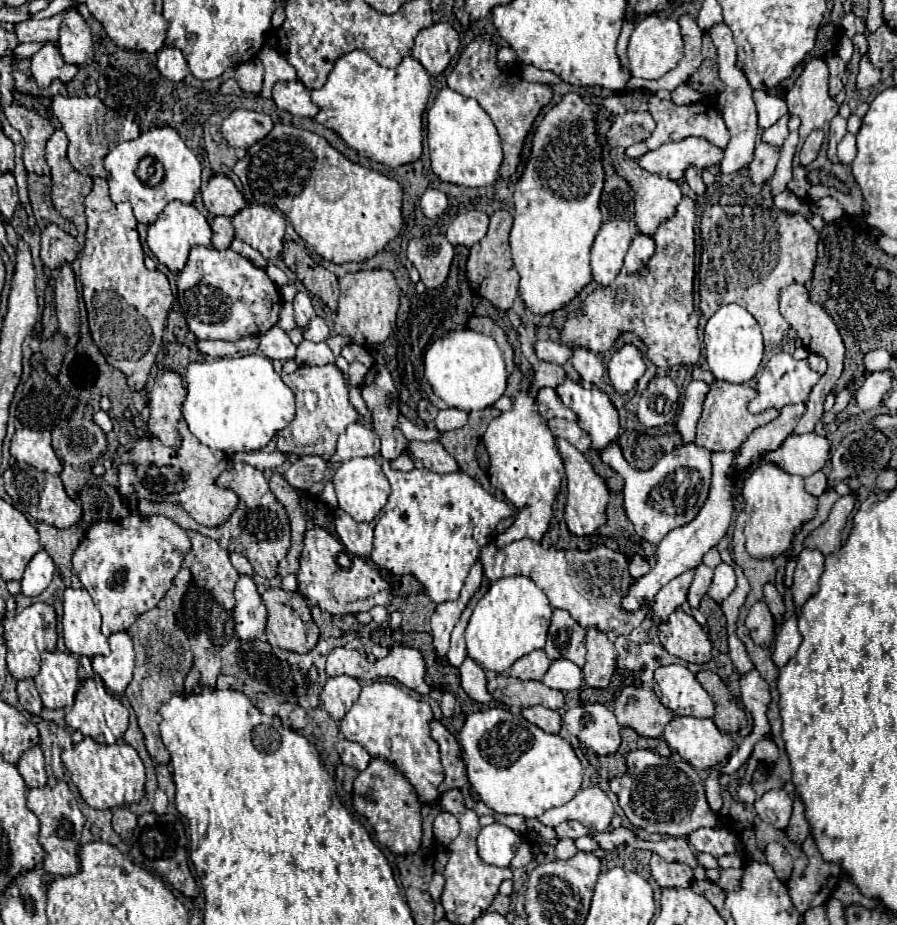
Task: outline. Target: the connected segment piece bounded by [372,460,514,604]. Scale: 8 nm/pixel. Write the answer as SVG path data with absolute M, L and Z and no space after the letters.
M382 460L382 470L392 486L392 492L374 528L372 560L392 574L412 574L418 582L422 582L426 594L436 604L458 600L470 566L478 560L480 550L496 538L498 522L514 514L512 508L488 494L474 478L464 472L434 474L426 468L414 468L412 472L394 472L386 460Z

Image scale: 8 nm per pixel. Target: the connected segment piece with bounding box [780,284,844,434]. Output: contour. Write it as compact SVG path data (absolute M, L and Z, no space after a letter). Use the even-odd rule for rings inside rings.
M790 284L786 286L782 292L780 292L780 312L784 316L784 320L790 324L790 328L798 334L798 338L806 340L808 338L808 350L814 352L814 354L820 354L826 358L828 362L828 370L824 372L824 376L818 380L818 384L812 388L808 400L806 400L806 412L804 416L800 418L794 434L806 434L806 432L812 432L814 430L814 424L820 420L822 416L822 404L824 404L824 398L828 396L828 392L834 388L836 380L840 378L842 374L842 360L844 360L844 344L842 344L842 338L838 334L838 328L832 320L832 316L824 310L822 304L818 302L812 302L810 300L810 292L804 284Z

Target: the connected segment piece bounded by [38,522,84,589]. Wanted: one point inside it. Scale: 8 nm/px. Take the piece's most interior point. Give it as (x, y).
(60, 544)

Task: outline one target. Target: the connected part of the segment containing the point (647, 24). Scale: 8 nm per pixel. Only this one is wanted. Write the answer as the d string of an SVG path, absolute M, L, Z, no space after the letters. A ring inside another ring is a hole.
M656 14L642 16L636 22L636 30L632 32L630 42L628 42L630 74L636 76L636 78L644 78L644 80L658 80L678 66L678 62L682 58L682 48L684 48L684 44L682 44L680 26L678 26L676 20L660 18Z

